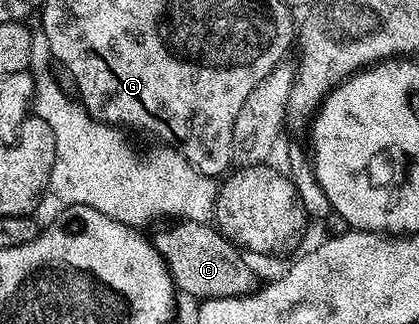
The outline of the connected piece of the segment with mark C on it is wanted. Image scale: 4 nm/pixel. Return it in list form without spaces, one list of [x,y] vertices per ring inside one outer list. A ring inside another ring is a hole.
[[[191,220],[174,222],[171,228],[152,236],[155,250],[162,256],[170,279],[179,293],[195,296],[201,302],[212,298],[232,298],[246,296],[256,287],[254,272],[246,268],[242,261],[243,253],[235,245],[223,238],[217,227],[210,224],[197,224]]]

